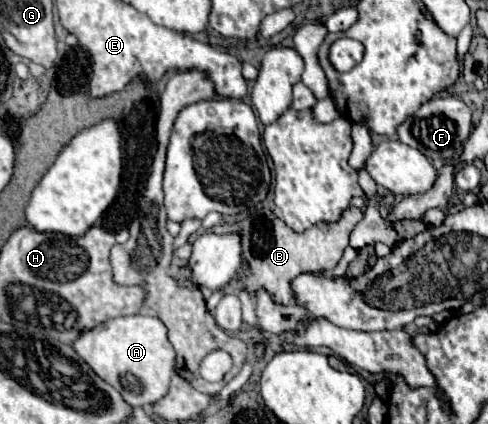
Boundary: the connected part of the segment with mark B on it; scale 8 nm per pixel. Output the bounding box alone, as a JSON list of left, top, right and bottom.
[239,208,363,304]

